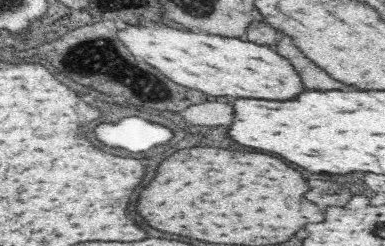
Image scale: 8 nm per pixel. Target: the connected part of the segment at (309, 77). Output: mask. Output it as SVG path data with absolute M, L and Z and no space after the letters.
M282 34L282 40L280 40L280 46L275 50L278 55L288 59L298 70L302 82L306 88L312 88L312 90L330 90L330 86L334 86L334 80L318 66L314 66L304 54L300 54L300 50L288 50L286 46L292 44L292 40Z

